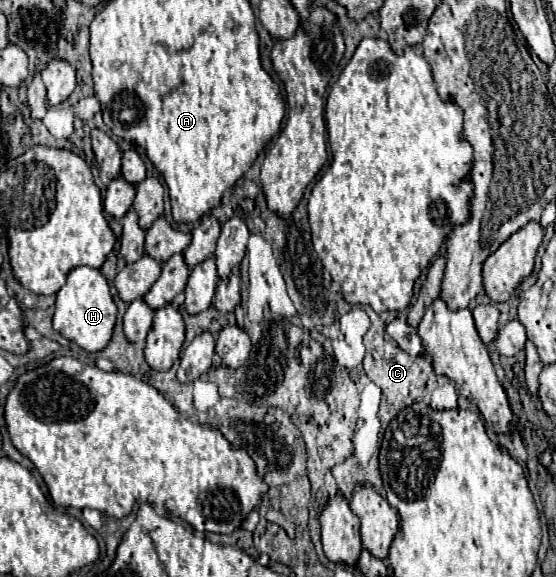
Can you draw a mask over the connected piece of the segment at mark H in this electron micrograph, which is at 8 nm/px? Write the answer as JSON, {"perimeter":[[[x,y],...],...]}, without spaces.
{"perimeter":[[[90,266],[74,268],[68,274],[66,284],[56,294],[56,312],[54,312],[54,330],[64,338],[76,342],[86,352],[102,350],[110,338],[116,324],[116,304],[110,294],[110,286],[100,270]]]}

